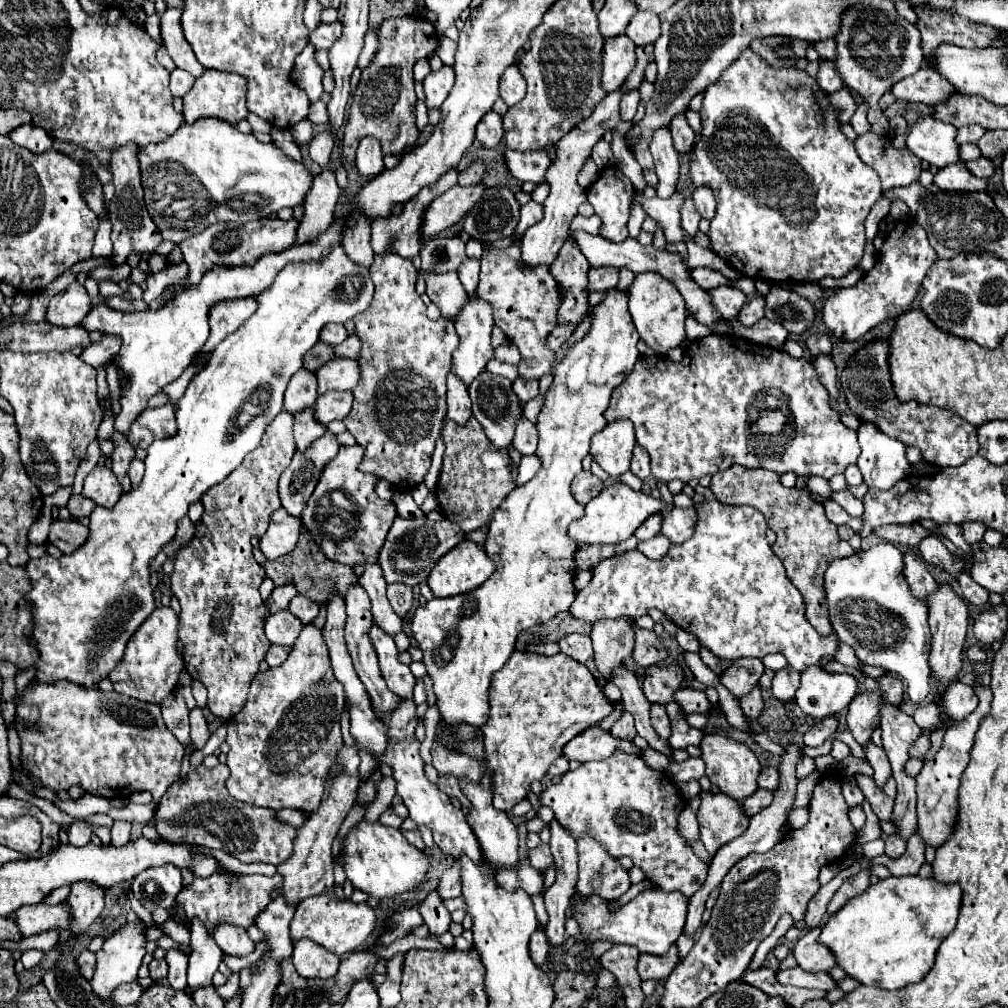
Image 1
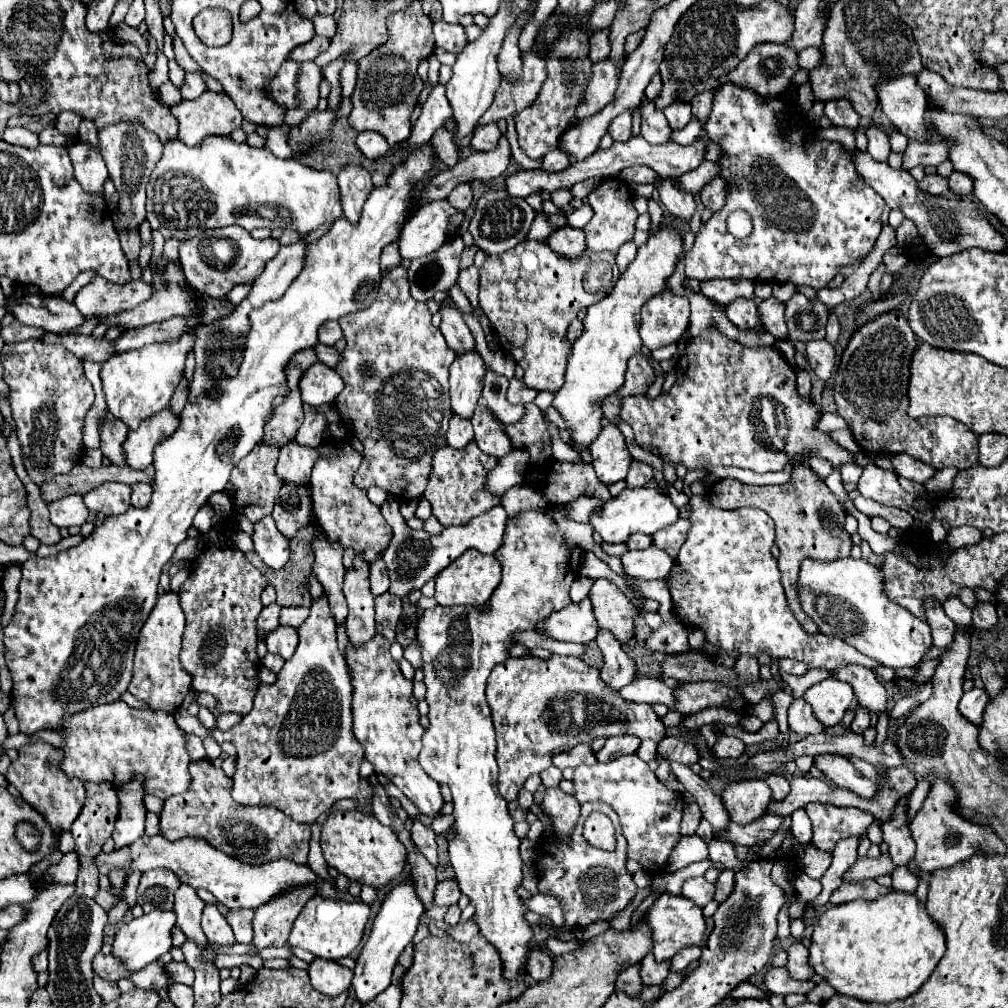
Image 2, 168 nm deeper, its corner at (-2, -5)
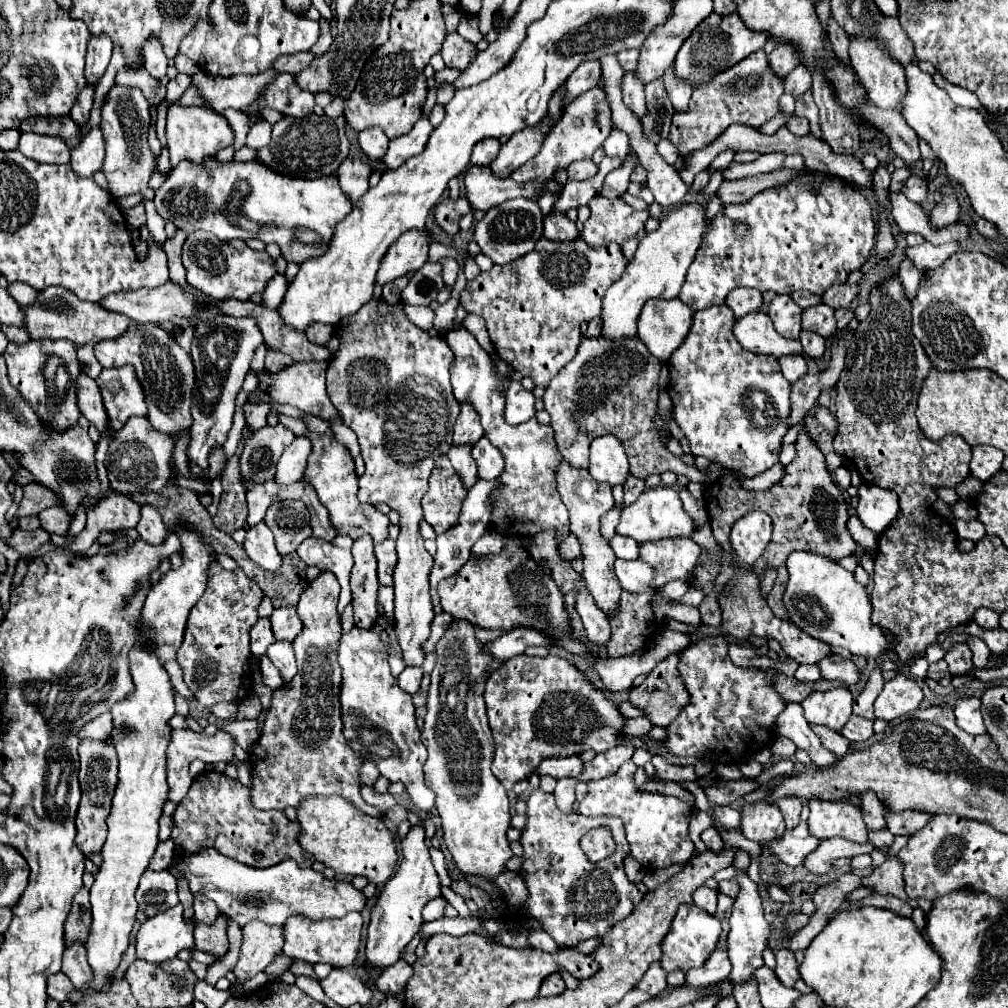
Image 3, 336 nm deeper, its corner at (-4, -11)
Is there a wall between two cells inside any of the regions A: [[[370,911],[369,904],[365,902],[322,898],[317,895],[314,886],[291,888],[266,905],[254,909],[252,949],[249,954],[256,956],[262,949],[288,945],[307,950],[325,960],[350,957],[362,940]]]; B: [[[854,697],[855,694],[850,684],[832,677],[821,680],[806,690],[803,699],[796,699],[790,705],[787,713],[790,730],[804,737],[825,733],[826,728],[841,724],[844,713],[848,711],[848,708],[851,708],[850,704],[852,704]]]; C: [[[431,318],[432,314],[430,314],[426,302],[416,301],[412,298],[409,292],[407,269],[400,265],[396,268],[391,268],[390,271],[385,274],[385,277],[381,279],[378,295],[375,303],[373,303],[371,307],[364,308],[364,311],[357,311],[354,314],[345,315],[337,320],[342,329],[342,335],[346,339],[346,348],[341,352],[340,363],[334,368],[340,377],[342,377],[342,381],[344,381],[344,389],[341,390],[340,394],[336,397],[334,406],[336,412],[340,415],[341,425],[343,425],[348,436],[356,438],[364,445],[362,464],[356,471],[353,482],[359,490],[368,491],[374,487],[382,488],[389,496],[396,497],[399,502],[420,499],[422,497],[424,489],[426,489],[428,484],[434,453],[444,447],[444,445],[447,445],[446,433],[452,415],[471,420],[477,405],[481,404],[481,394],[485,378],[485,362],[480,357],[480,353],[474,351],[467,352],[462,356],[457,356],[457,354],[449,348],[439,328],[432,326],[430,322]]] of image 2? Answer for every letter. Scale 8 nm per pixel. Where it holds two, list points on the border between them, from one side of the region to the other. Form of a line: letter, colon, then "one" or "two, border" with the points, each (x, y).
A: two, border (317, 895), (313, 895), (303, 905), (293, 920), (286, 940), (287, 944)
B: two, border (803, 698), (815, 717), (825, 728)
C: two, border (457, 356), (449, 365), (448, 370), (448, 395), (453, 414)

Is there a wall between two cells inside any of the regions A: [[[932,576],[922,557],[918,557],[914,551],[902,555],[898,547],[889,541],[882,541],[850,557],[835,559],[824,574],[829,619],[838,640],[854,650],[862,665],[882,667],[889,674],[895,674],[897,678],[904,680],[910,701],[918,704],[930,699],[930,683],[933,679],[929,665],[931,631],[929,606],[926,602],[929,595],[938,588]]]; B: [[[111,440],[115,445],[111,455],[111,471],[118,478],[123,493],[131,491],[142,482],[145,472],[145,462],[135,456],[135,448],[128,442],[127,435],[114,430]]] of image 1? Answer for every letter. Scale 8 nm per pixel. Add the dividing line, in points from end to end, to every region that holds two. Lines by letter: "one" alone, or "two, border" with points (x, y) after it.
A: two, border (903, 555), (903, 575), (905, 580), (911, 592), (916, 597), (925, 601)
B: two, border (135, 458), (129, 463), (127, 471), (132, 488)

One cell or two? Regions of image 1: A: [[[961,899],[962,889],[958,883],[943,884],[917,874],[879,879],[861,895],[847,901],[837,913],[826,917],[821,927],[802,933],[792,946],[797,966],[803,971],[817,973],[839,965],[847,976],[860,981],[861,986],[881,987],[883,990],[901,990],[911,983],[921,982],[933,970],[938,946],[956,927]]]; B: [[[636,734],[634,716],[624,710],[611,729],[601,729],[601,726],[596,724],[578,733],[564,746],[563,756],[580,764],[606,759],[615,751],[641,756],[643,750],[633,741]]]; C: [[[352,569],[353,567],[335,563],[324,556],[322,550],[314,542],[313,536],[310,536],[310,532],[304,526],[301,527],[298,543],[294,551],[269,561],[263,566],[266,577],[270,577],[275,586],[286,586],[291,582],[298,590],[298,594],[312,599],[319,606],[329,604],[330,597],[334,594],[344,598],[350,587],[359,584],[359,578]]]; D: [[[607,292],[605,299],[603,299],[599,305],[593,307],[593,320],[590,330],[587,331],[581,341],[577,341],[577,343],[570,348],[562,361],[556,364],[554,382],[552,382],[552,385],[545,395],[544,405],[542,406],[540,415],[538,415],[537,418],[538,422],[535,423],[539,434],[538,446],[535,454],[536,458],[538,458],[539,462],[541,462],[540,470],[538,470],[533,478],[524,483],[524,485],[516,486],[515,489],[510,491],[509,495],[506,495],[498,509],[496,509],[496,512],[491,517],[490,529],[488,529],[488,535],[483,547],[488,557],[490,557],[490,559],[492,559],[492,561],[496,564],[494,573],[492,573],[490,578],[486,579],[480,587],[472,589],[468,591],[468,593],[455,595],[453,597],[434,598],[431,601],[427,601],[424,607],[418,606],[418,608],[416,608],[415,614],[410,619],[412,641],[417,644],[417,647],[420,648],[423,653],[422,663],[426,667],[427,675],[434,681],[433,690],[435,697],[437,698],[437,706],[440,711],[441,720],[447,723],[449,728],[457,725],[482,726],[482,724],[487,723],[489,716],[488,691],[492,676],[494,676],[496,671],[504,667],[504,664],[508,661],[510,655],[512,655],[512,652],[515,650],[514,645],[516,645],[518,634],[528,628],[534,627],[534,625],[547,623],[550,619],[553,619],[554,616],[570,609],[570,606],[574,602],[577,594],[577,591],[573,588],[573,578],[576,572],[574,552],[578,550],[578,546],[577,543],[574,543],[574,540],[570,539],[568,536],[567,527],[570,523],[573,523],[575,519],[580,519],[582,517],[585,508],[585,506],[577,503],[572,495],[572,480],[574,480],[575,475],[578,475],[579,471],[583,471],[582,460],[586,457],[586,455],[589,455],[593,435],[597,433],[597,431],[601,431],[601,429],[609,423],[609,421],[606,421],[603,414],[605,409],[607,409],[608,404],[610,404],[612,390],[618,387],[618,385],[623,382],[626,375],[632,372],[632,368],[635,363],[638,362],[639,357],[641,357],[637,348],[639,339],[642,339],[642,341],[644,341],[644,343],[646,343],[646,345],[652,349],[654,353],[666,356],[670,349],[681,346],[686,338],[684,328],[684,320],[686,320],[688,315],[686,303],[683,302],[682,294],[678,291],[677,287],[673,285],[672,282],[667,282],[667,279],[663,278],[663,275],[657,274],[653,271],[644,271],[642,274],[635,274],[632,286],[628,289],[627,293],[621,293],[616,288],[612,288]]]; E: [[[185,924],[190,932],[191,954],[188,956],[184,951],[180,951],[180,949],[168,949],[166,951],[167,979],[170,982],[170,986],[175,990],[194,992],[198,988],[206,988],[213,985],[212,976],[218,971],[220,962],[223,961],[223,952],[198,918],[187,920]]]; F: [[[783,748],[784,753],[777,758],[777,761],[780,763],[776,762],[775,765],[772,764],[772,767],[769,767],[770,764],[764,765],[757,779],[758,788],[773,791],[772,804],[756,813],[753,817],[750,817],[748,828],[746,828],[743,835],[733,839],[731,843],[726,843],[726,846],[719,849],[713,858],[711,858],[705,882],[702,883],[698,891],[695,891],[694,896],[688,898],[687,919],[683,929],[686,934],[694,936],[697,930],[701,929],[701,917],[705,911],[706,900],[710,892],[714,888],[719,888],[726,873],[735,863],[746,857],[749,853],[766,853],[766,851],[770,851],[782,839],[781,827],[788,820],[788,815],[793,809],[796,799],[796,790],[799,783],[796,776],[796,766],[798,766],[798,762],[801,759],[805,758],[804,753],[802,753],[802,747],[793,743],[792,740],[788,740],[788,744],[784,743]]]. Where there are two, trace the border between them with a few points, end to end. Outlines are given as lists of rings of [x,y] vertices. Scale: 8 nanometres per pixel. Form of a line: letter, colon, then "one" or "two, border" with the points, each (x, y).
A: two, border (820, 927), (817, 940), (834, 955), (834, 961), (837, 964)
B: two, border (608, 731), (615, 737), (632, 740)
C: one
D: two, border (627, 293), (627, 309), (639, 338)
E: two, border (189, 956), (186, 972), (187, 989)
F: two, border (775, 764), (778, 773), (778, 784), (773, 792)

